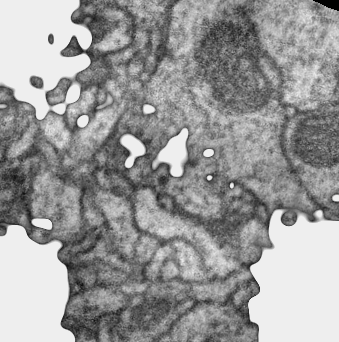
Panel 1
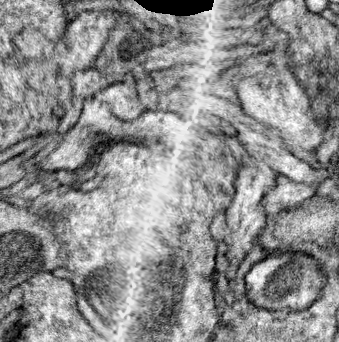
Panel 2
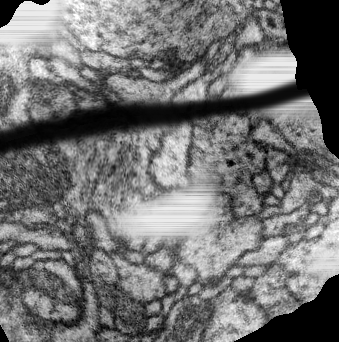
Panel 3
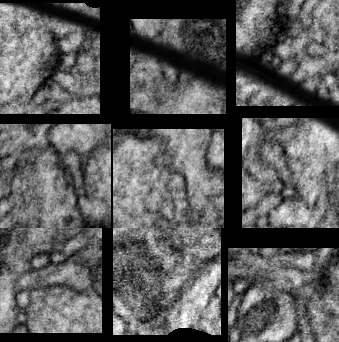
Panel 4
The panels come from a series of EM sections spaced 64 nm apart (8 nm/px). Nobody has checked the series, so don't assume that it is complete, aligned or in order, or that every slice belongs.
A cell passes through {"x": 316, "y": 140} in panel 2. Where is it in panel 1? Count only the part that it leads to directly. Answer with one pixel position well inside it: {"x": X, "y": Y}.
{"x": 57, "y": 218}

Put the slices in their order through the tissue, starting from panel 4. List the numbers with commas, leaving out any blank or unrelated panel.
4, 3, 2, 1

